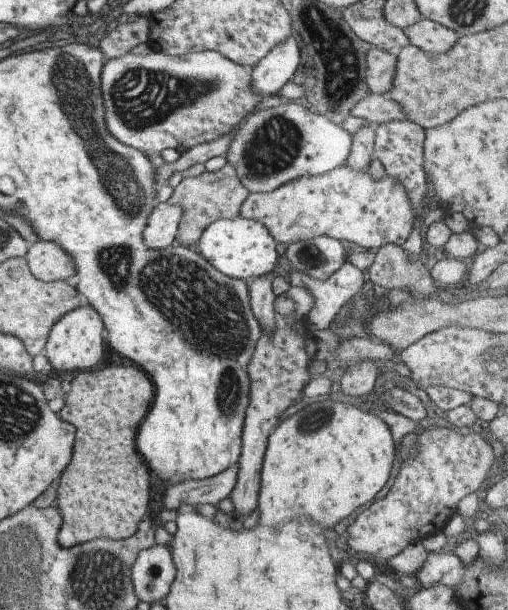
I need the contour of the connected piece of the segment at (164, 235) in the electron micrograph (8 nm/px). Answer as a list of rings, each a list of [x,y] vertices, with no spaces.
[[[169,201],[158,203],[143,230],[145,246],[151,250],[162,251],[163,248],[175,244],[182,214],[183,210],[177,204],[169,204]]]

